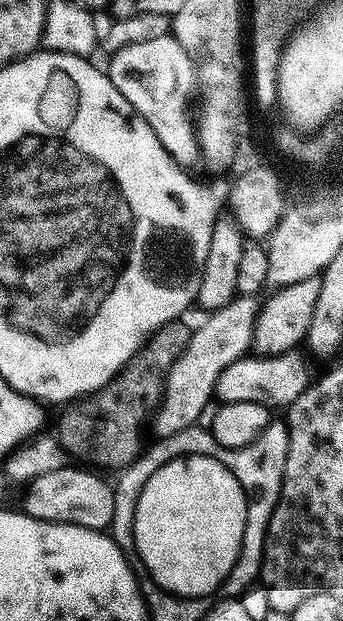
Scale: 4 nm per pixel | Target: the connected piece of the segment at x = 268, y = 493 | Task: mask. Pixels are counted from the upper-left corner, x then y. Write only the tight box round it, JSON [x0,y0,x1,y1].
[110,422,288,598]

